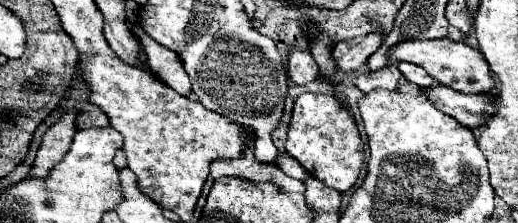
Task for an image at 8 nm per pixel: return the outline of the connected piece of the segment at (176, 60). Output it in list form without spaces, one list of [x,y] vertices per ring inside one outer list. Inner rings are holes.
[[[140,23],[132,25],[134,35],[140,39],[146,55],[148,55],[148,67],[150,71],[164,83],[168,83],[172,89],[176,89],[182,95],[188,95],[192,91],[190,87],[190,79],[184,71],[184,65],[180,61],[180,57],[176,53],[172,53],[170,49],[158,45],[142,27]]]

